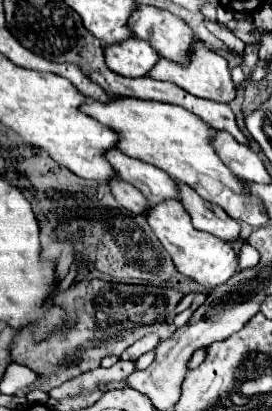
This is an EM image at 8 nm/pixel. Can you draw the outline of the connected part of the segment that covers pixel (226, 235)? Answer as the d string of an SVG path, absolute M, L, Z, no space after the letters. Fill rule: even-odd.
M179 185L179 187L181 187L183 207L189 211L195 229L207 231L223 241L239 241L241 223L229 219L225 211L221 211L221 207L213 207L211 203L205 203L205 199L193 193L193 189L185 185Z

